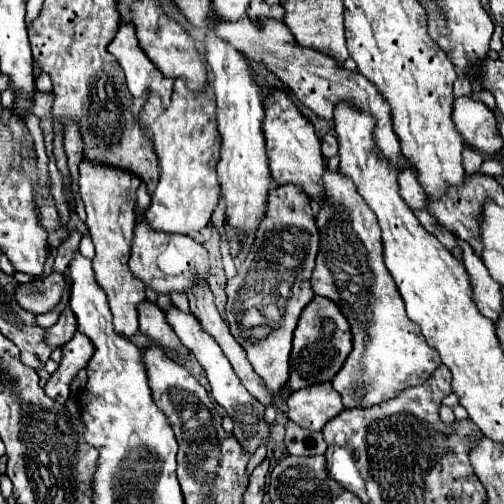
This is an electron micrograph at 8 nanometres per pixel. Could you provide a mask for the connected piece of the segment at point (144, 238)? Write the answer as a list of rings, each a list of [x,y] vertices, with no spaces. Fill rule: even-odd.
[[[142,220],[142,222],[136,222],[134,226],[130,270],[134,278],[144,282],[144,286],[152,288],[156,294],[172,294],[172,292],[186,294],[188,290],[194,288],[196,278],[206,282],[210,260],[208,260],[206,248],[194,238],[182,236],[182,234],[164,234],[164,232],[148,230],[146,222]]]

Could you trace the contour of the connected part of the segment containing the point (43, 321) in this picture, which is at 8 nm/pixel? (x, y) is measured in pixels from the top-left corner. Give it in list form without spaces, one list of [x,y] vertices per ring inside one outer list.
[[[68,268],[66,269],[66,272],[64,272],[64,277],[66,280],[66,288],[62,296],[62,300],[50,312],[46,314],[38,315],[36,317],[36,324],[42,328],[46,329],[54,325],[57,322],[60,314],[63,312],[63,310],[66,308],[66,306],[69,303],[70,284],[72,282],[69,277]]]

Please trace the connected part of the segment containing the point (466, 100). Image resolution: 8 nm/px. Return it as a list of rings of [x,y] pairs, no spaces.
[[[460,96],[454,100],[452,120],[468,146],[486,154],[500,152],[502,138],[498,134],[498,124],[494,112],[486,108],[486,104],[472,96]]]

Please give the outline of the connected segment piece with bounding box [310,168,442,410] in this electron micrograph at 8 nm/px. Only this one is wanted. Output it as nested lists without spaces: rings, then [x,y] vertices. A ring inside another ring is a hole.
[[[328,168],[324,174],[324,186],[328,186],[328,202],[324,202],[320,214],[316,216],[316,226],[320,230],[320,252],[310,284],[316,294],[328,296],[340,306],[340,310],[344,310],[354,336],[354,348],[346,358],[342,370],[334,376],[332,386],[340,392],[344,408],[370,408],[394,398],[408,386],[426,382],[434,374],[434,370],[442,366],[442,360],[436,348],[428,346],[426,338],[420,334],[420,326],[406,316],[400,292],[396,290],[396,284],[392,282],[392,276],[384,266],[380,226],[376,226],[376,216],[356,194],[356,186],[352,186],[350,178],[344,178],[338,172],[330,172]]]

